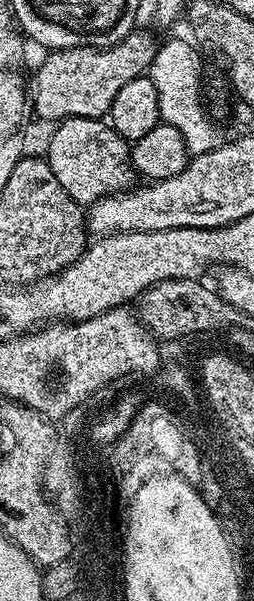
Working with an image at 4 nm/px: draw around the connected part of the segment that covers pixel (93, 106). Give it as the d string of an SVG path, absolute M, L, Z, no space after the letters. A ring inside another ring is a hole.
M134 31L117 45L50 52L46 56L49 58L38 67L37 74L31 77L32 108L34 105L39 116L53 122L67 117L104 118L120 89L148 70L157 46L158 42L153 41L151 34Z

